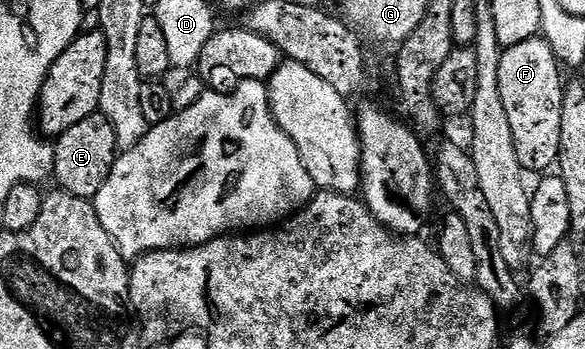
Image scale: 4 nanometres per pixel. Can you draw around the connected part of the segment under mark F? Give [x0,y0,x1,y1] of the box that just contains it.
[498,36,566,172]

